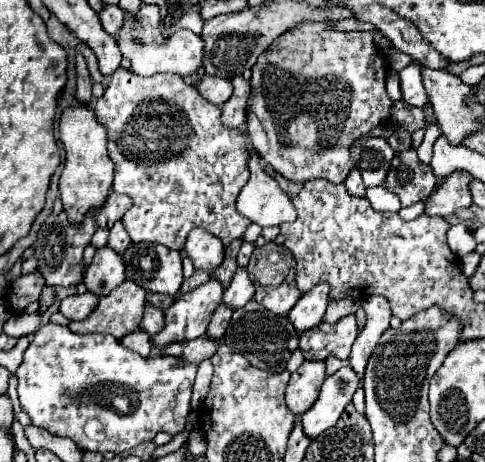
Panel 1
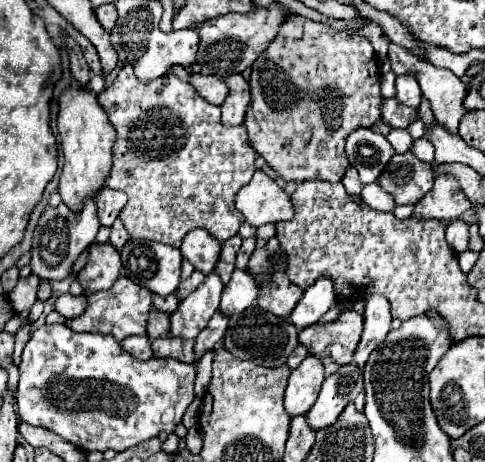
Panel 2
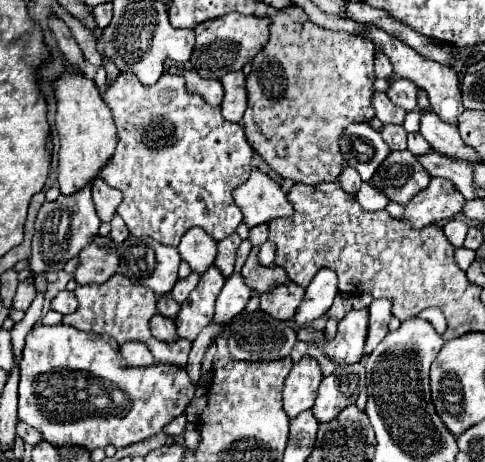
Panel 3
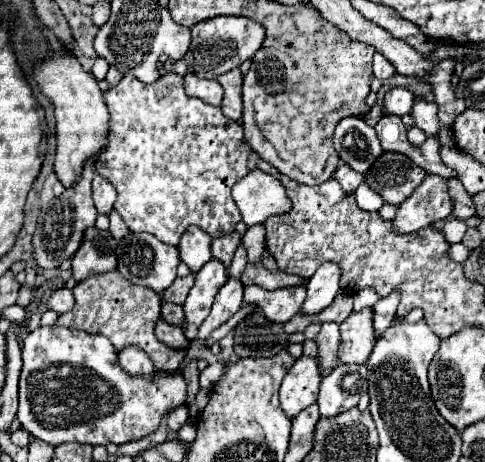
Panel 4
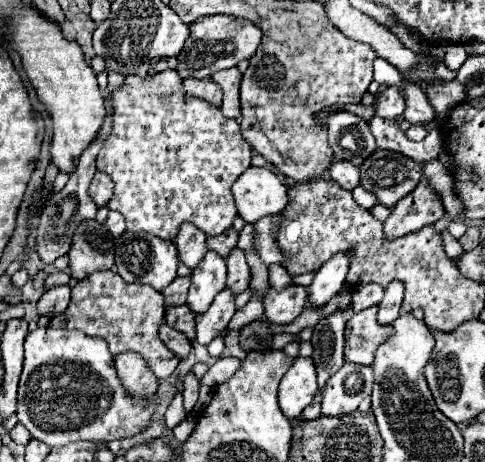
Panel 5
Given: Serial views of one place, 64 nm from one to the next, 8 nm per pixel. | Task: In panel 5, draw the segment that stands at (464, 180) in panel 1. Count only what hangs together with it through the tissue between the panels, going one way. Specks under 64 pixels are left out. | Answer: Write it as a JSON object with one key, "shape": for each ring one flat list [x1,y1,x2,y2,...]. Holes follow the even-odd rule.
{"shape":[[422,178,416,190,412,190,404,200,400,200,388,220,384,222,384,236,388,240,396,240,410,232,416,232,424,226,434,224,444,216,444,208,440,198,432,192,428,182]]}

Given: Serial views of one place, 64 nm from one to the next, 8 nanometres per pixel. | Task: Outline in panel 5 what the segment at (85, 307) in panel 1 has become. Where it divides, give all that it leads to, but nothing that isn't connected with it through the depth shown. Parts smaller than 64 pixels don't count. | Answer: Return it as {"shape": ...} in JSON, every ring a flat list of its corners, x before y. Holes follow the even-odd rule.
{"shape":[[52,286,44,290,36,308,40,316,62,314,68,308,68,302,70,302,70,286]]}

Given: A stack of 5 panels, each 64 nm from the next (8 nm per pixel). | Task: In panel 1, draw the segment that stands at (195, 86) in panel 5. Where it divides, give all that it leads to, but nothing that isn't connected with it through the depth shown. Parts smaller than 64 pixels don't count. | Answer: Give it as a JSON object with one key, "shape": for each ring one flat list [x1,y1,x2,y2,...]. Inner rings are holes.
{"shape":[[202,76,202,80,198,82,198,92,208,100,208,102,212,102,212,104,216,104,216,106,222,106,228,98,230,98,230,94,232,94,232,84,230,84,230,80,226,80,226,78,218,78,218,76]]}

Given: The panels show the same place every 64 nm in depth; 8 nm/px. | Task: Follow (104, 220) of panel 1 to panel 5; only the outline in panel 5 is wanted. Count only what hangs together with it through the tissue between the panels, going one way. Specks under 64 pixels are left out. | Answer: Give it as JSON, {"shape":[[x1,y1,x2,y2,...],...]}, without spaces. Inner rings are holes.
{"shape":[[96,172,94,178,92,178,92,182,90,182,88,194,90,194,90,198,92,198,98,206,104,206,104,204,110,200,112,190,114,190,112,178,110,178,106,172]]}

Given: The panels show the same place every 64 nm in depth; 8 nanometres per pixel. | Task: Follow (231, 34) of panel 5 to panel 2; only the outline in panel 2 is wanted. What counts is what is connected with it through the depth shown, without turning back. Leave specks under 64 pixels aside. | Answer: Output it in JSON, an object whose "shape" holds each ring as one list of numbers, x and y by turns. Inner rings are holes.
{"shape":[[282,6,270,8,256,8,248,14,224,14,212,18,198,26,200,34,200,52,198,52,198,66,202,74,214,74,218,78,226,78,228,74,244,72,252,62,268,48,274,40,278,26,288,16,288,10]]}

